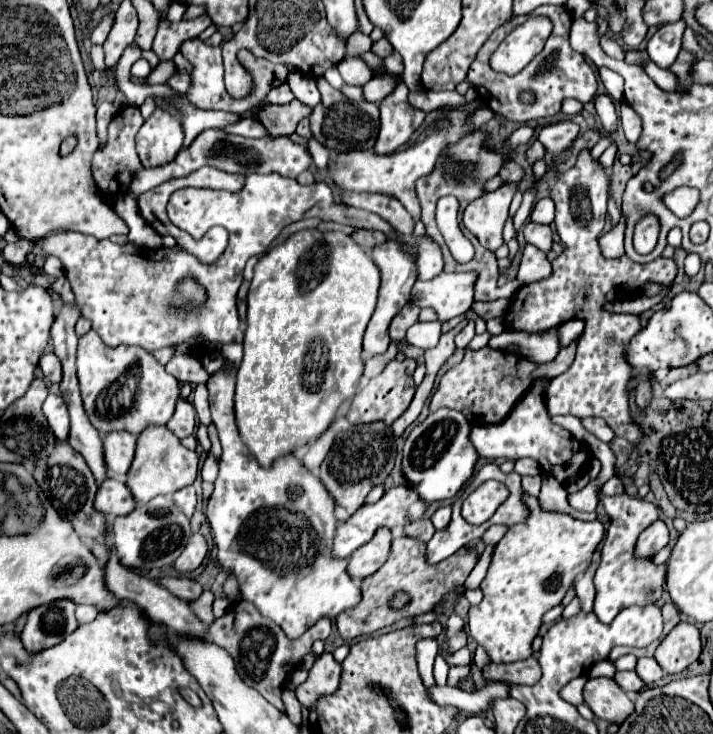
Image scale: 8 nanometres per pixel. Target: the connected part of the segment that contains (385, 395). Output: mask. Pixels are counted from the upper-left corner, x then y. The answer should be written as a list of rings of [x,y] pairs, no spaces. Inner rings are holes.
[[[394,359],[394,361],[390,361],[378,377],[370,379],[370,383],[354,395],[352,405],[346,413],[346,419],[350,421],[350,425],[374,423],[374,421],[384,421],[384,423],[392,425],[408,409],[408,405],[414,397],[414,391],[416,391],[416,385],[414,385],[414,379],[412,379],[414,369],[416,369],[414,359],[404,359],[404,361]]]

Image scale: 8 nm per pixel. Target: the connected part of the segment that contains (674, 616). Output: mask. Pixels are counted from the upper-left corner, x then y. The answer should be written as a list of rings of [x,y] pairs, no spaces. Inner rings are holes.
[[[674,603],[664,605],[664,635],[668,635],[670,629],[674,629],[680,623],[680,613]]]

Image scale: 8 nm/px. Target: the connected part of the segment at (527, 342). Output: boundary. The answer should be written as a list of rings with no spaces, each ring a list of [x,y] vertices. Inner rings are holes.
[[[558,327],[542,331],[542,333],[526,333],[526,331],[504,331],[498,337],[490,339],[492,349],[504,349],[508,343],[516,343],[520,347],[520,355],[526,359],[532,359],[532,363],[550,363],[556,359],[560,351],[560,339],[558,339]]]

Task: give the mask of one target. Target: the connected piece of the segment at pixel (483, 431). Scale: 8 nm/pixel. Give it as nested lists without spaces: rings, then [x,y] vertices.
[[[548,377],[538,379],[532,385],[532,391],[528,391],[528,395],[524,395],[524,399],[516,403],[508,419],[504,419],[502,423],[472,427],[470,439],[472,439],[472,447],[476,447],[476,453],[480,457],[486,459],[506,457],[512,461],[522,457],[532,457],[540,463],[544,473],[550,473],[560,483],[564,483],[570,477],[586,471],[590,463],[590,451],[568,429],[552,423],[548,415],[548,407],[544,407],[544,383],[548,383]]]

